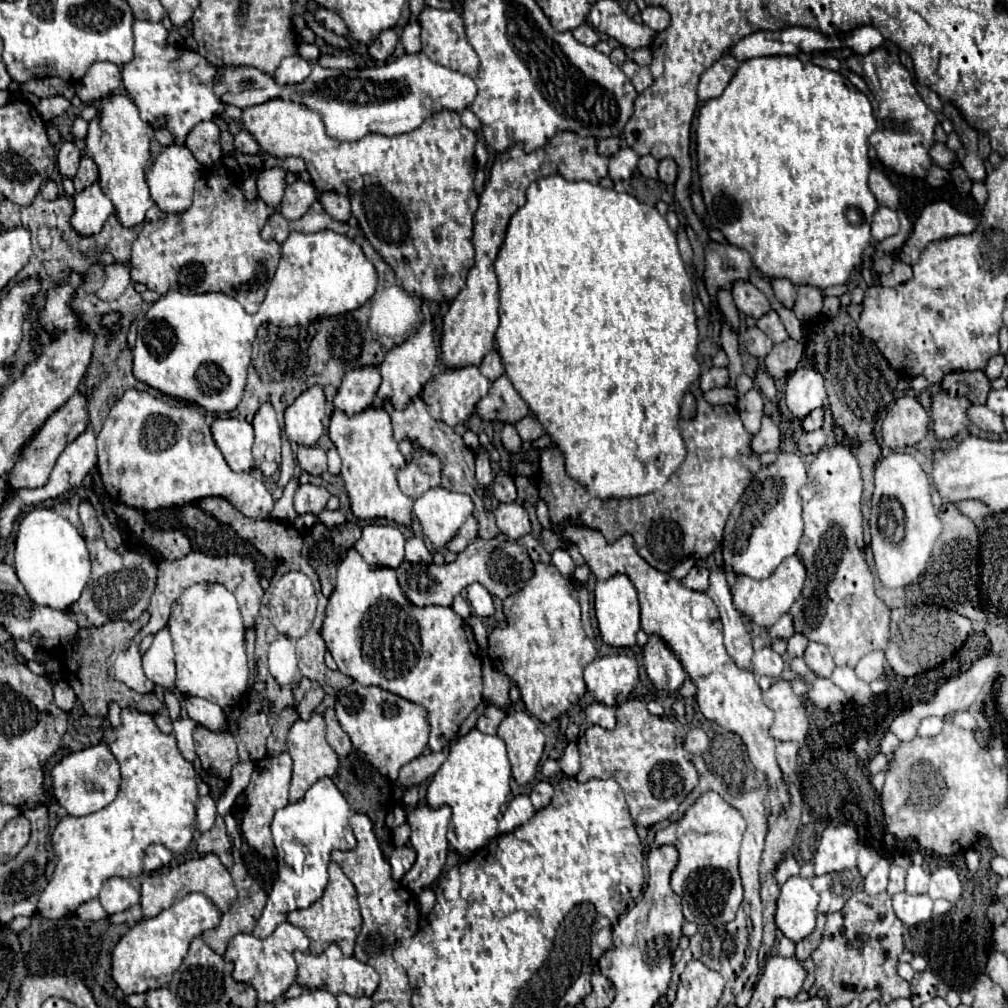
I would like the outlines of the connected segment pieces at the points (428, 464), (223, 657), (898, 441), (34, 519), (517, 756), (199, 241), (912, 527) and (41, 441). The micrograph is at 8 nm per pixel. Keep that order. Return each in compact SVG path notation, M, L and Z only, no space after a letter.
M413 448L407 464L397 470L397 482L405 496L417 500L417 496L423 496L429 488L441 488L441 472L443 460L437 454Z
M201 582L187 588L173 604L169 630L175 648L177 690L205 698L221 708L235 706L249 692L245 626L235 596L221 584Z
M905 394L887 410L881 426L883 444L891 450L915 446L925 438L927 426L927 410L915 400L915 396Z
M31 508L19 524L15 540L15 572L33 602L55 610L67 610L79 600L91 576L91 560L85 538L53 508Z
M507 712L497 728L497 736L507 744L513 778L519 784L529 784L535 776L545 746L545 736L537 722L527 712Z
M207 170L195 184L193 206L189 210L181 214L161 212L157 220L145 222L143 230L133 242L131 280L145 284L149 290L155 290L159 294L167 294L169 288L175 288L181 294L221 292L235 298L247 314L255 314L265 300L265 292L281 258L281 246L275 240L261 238L261 228L275 212L277 208L265 204L261 198L245 200L241 184L233 184L233 178L229 174Z
M889 454L875 466L875 492L871 506L871 548L877 576L887 588L903 588L915 582L941 534L941 520L931 502L931 484L923 468L909 454Z
M75 392L75 394L67 400L67 404L61 406L61 408L43 424L43 428L35 434L35 438L23 448L23 460L19 460L19 462L13 466L13 470L9 472L9 486L11 486L13 490L19 490L19 488L41 488L41 486L47 482L47 478L49 478L49 474L51 474L51 470L53 470L53 466L55 466L59 454L63 452L63 448L65 448L69 442L73 442L87 426L89 426L87 396L85 396L83 392Z

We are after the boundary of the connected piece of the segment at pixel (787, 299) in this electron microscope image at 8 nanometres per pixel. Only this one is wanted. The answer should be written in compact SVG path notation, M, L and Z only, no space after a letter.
M771 280L775 296L779 298L779 302L783 302L783 306L791 308L794 306L797 294L797 288L791 284L789 280Z

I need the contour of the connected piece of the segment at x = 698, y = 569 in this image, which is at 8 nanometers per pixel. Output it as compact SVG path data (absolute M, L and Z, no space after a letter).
M693 566L691 572L683 578L683 586L697 592L705 592L709 586L709 570L705 566Z

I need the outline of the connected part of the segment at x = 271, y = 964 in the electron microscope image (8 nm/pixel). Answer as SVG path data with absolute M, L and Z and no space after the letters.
M283 922L267 938L255 938L253 934L237 934L231 940L223 958L235 964L233 978L237 982L245 982L245 984L253 986L257 990L261 1002L275 1002L287 992L287 988L297 978L297 964L295 964L293 952L295 950L305 952L307 948L309 948L309 938L305 936L305 932L295 928L289 922Z

